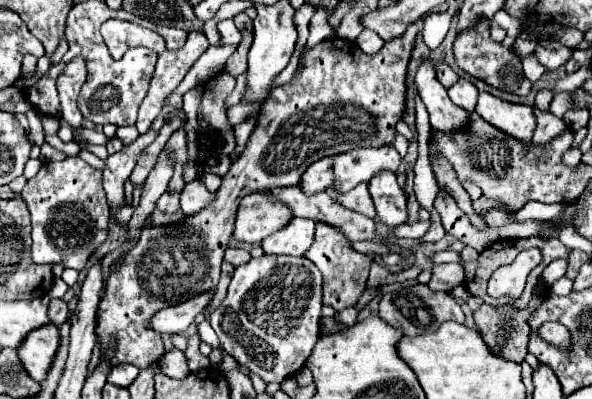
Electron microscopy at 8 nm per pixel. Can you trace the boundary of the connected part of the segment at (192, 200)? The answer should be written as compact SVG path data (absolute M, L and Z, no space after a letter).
M193 180L181 192L181 212L187 216L193 216L205 206L209 206L215 196L217 192L209 192L201 180Z

